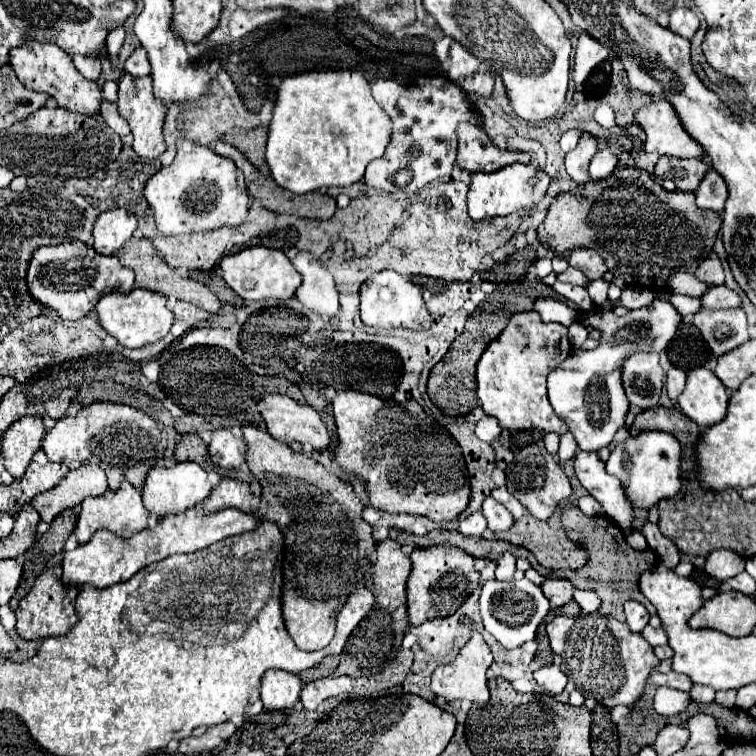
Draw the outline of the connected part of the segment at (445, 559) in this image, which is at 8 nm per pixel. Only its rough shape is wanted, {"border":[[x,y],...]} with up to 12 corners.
{"border":[[454,546],[410,554],[408,620],[454,614],[476,590],[474,558]]}

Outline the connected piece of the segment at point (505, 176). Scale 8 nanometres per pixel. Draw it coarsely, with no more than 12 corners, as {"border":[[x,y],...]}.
{"border":[[532,164],[472,174],[472,220],[544,198],[550,176]]}

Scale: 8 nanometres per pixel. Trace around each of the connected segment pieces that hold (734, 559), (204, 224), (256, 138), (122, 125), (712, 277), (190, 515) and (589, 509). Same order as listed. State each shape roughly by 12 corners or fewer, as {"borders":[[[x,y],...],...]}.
{"borders":[[[714,550],[704,570],[726,582],[744,572],[744,558]],[[178,140],[144,188],[158,230],[244,224],[236,164]],[[268,126],[232,128],[222,140],[234,144],[270,176],[264,160]],[[102,100],[100,114],[118,134],[130,134],[128,122],[118,114],[114,102]],[[716,252],[694,274],[714,286],[724,284],[724,270]],[[164,516],[116,536],[102,528],[64,552],[62,580],[96,588],[130,580],[172,554],[254,530],[262,516]],[[590,494],[578,500],[578,506],[586,516],[604,514],[598,500]]]}

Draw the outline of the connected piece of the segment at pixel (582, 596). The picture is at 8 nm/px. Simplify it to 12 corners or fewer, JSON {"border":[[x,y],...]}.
{"border":[[576,590],[574,600],[582,614],[596,612],[600,598],[588,590]]}

